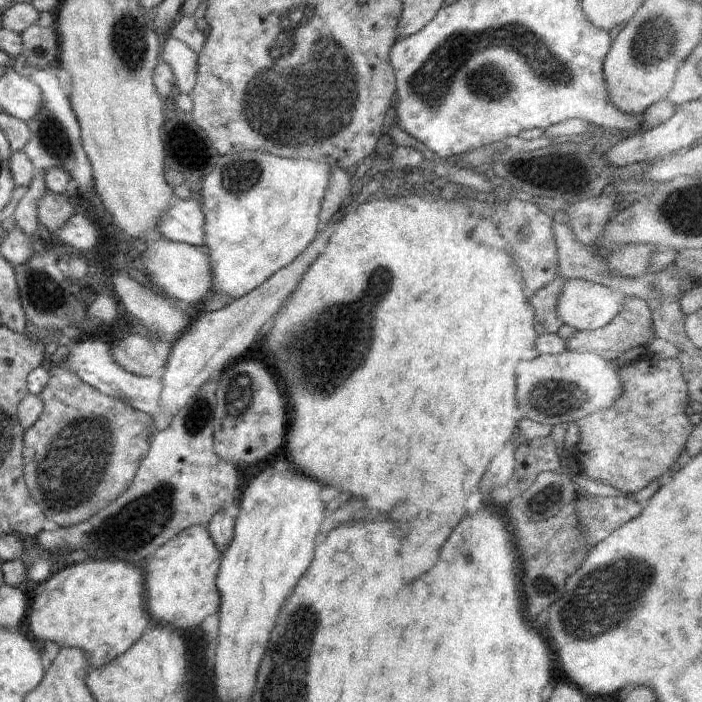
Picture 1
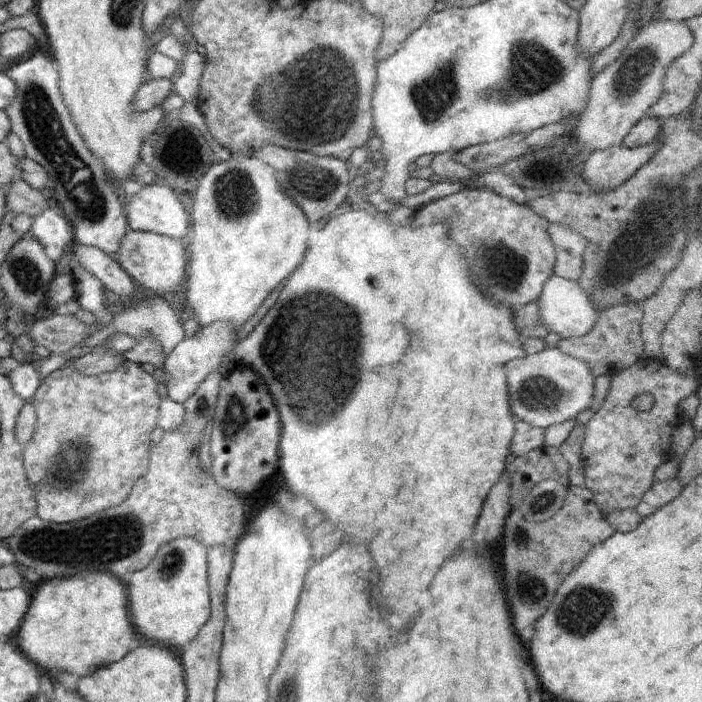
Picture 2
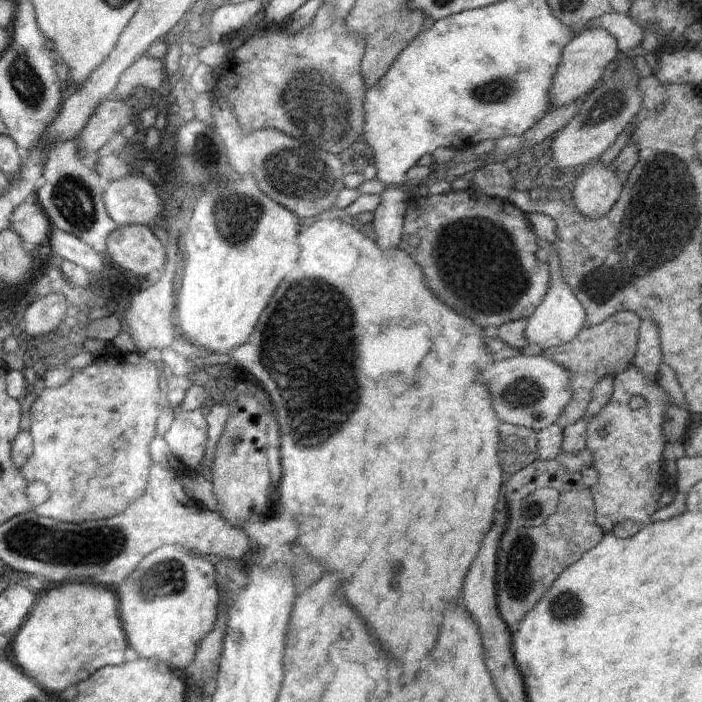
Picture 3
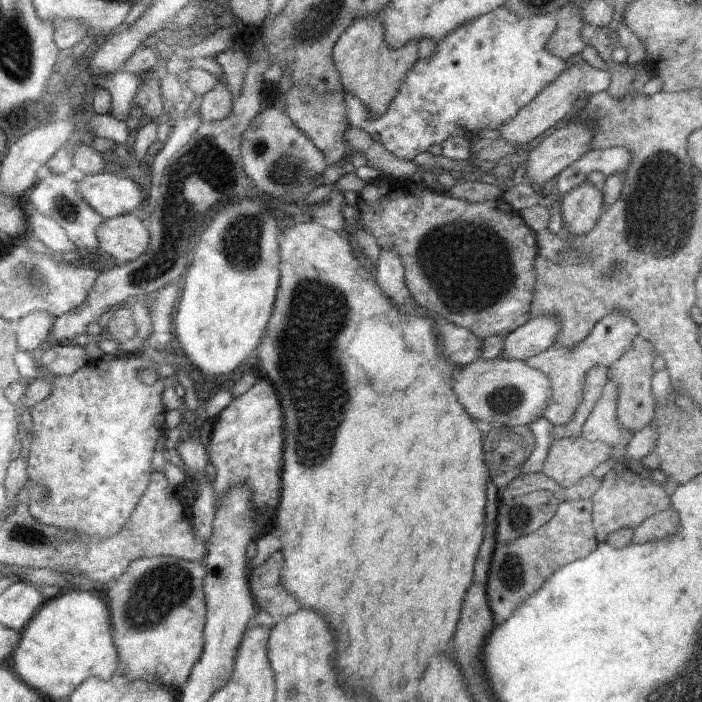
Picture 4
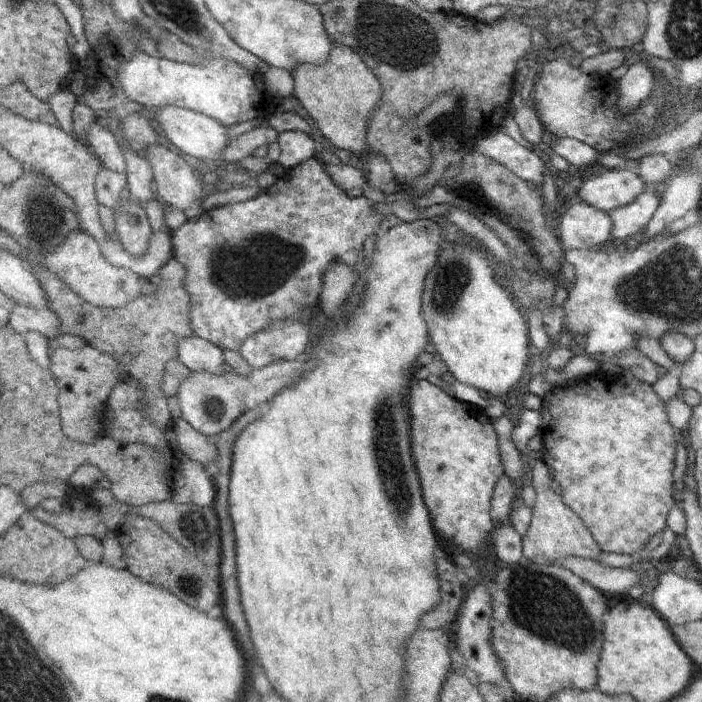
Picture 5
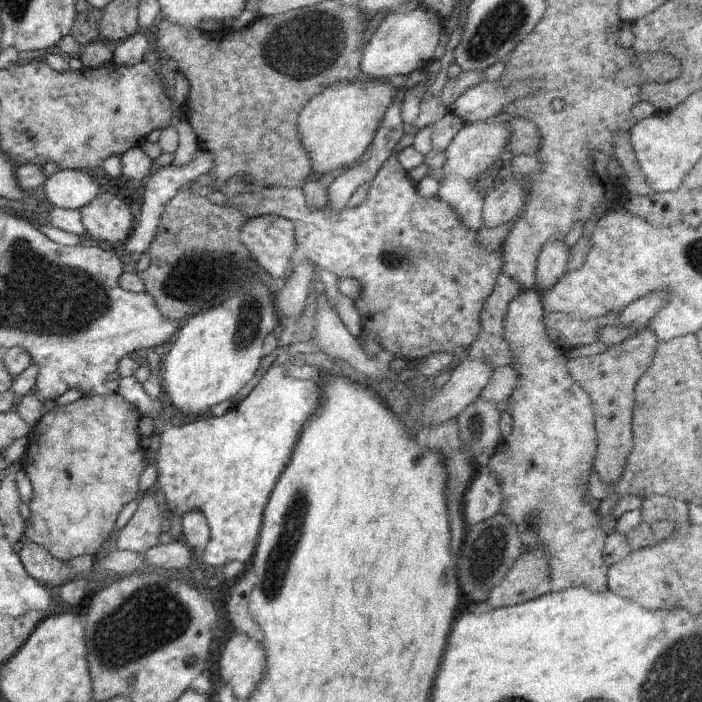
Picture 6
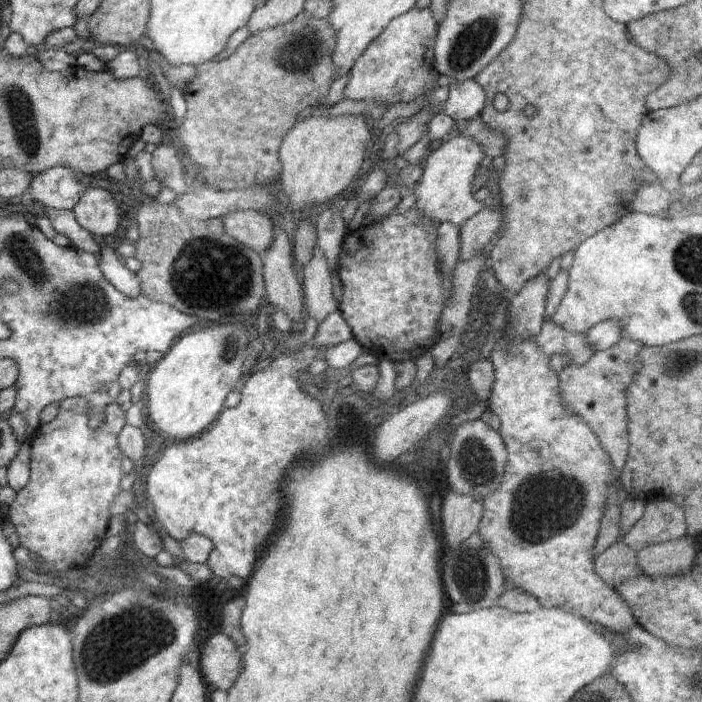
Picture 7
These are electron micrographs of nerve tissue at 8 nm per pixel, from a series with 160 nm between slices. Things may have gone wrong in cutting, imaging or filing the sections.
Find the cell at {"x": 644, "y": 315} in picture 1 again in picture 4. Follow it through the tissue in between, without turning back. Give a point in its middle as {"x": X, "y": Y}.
{"x": 612, "y": 337}

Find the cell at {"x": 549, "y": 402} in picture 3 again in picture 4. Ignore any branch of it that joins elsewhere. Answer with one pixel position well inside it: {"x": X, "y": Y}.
{"x": 503, "y": 393}

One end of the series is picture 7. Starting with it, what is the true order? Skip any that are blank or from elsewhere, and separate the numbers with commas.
7, 6, 5, 4, 3, 2, 1

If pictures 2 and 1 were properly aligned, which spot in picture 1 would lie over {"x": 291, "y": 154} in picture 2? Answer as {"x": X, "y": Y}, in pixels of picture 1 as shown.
{"x": 291, "y": 154}

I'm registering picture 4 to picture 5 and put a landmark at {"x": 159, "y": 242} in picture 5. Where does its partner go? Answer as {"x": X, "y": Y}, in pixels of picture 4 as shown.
{"x": 542, "y": 242}

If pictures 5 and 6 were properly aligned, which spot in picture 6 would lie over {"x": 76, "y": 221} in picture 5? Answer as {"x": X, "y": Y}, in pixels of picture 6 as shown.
{"x": 625, "y": 221}

